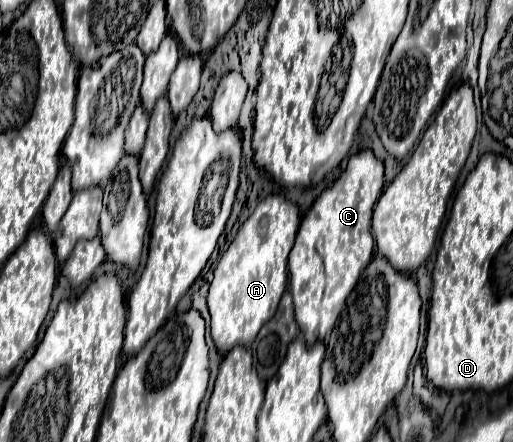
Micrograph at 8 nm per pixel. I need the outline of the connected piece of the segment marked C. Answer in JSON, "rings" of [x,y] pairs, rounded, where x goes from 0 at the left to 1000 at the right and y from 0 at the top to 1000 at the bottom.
{"rings":[[[708,337],[680,355],[676,382],[614,450],[587,500],[563,575],[563,658],[571,667],[579,735],[602,781],[630,771],[649,744],[676,667],[727,581],[723,486],[747,419],[747,364],[723,337]]]}

